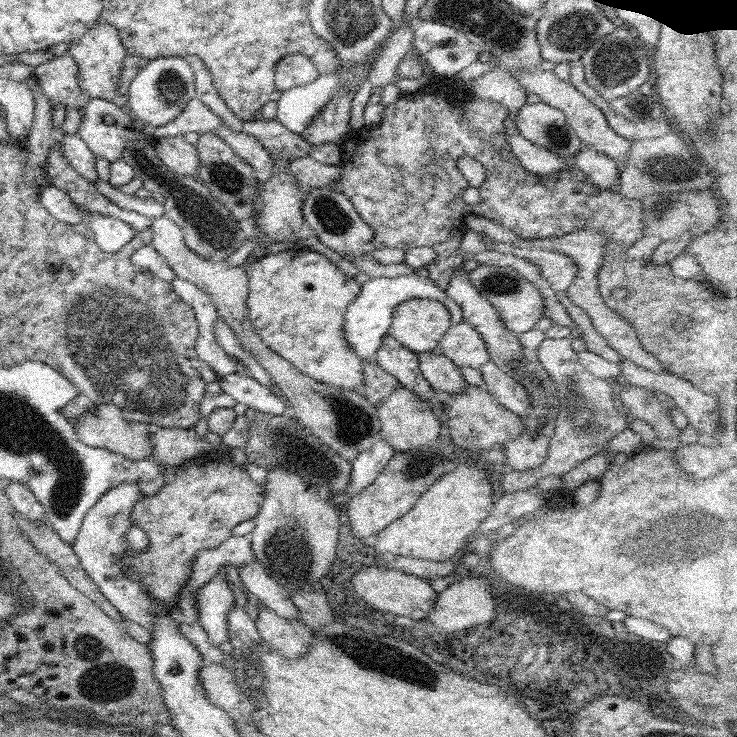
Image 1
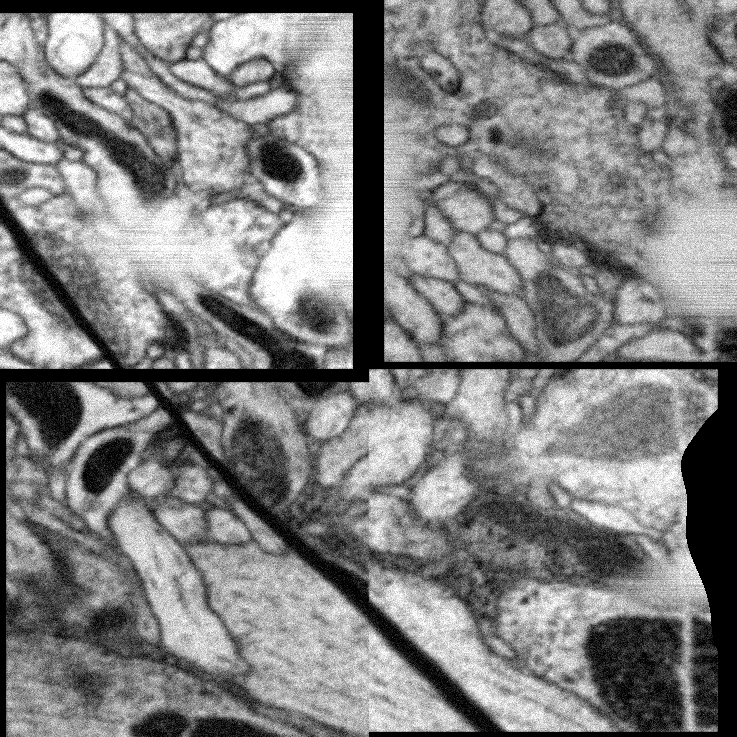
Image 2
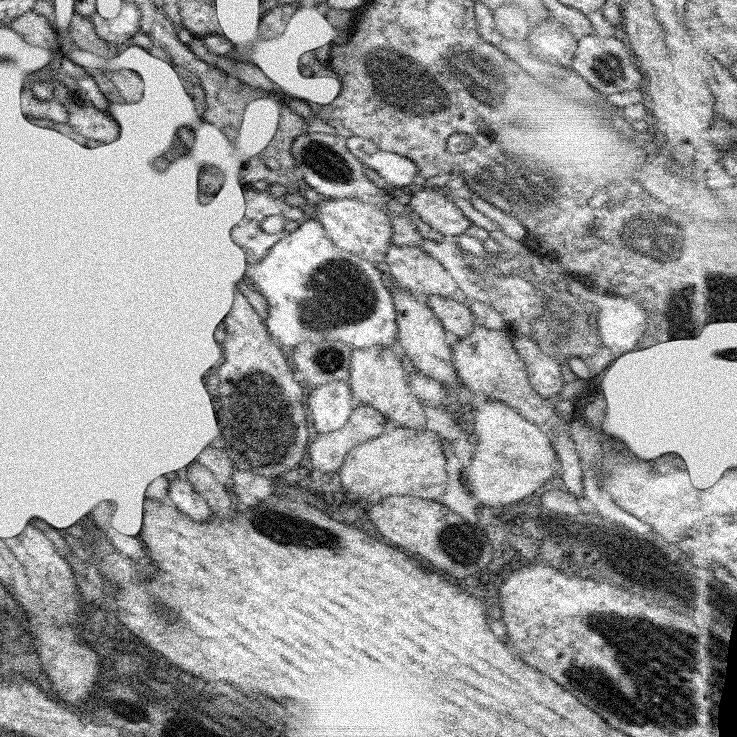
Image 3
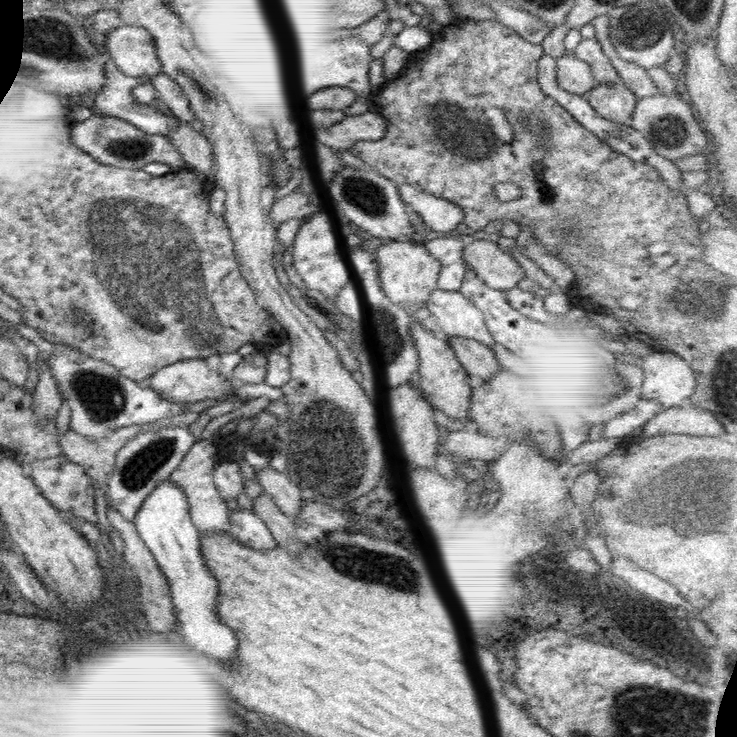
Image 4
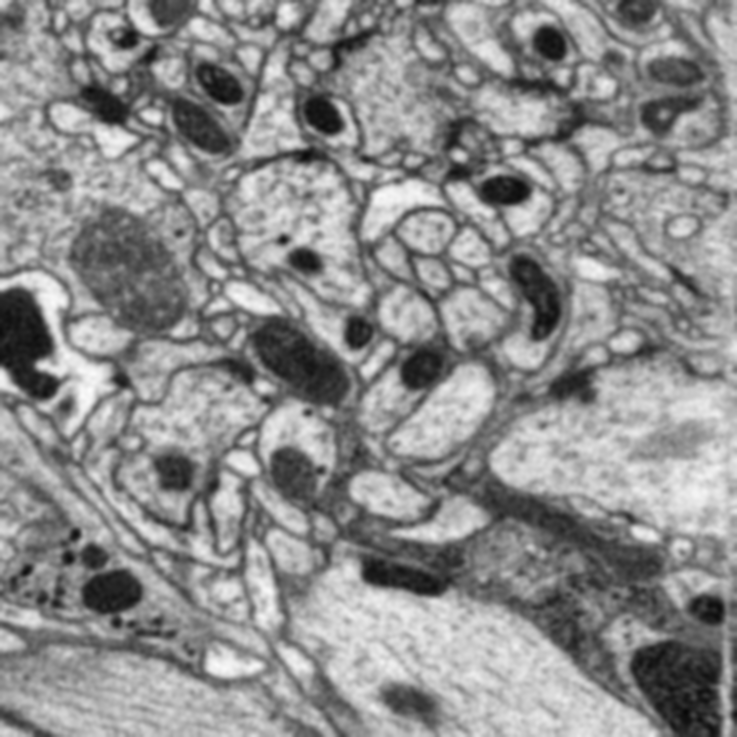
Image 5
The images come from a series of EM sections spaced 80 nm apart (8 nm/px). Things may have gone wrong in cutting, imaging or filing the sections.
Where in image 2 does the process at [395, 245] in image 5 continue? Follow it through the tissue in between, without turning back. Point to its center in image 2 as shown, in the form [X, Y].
[416, 314]

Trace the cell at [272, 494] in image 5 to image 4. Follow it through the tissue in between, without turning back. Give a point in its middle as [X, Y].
[288, 496]

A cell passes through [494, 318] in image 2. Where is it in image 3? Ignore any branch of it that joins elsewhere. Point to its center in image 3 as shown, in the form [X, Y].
[486, 363]

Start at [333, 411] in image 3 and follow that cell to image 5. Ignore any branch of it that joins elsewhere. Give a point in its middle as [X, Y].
[384, 352]

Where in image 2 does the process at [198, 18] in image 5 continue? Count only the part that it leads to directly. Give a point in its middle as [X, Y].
[107, 70]

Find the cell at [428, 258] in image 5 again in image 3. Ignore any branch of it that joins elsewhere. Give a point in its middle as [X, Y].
[456, 318]

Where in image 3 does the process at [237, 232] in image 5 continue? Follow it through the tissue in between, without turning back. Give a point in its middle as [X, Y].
[242, 227]

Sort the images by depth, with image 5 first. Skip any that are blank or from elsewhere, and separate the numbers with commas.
5, 1, 2, 4, 3

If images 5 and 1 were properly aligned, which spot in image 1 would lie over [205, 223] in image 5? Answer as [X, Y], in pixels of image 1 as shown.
[206, 314]

